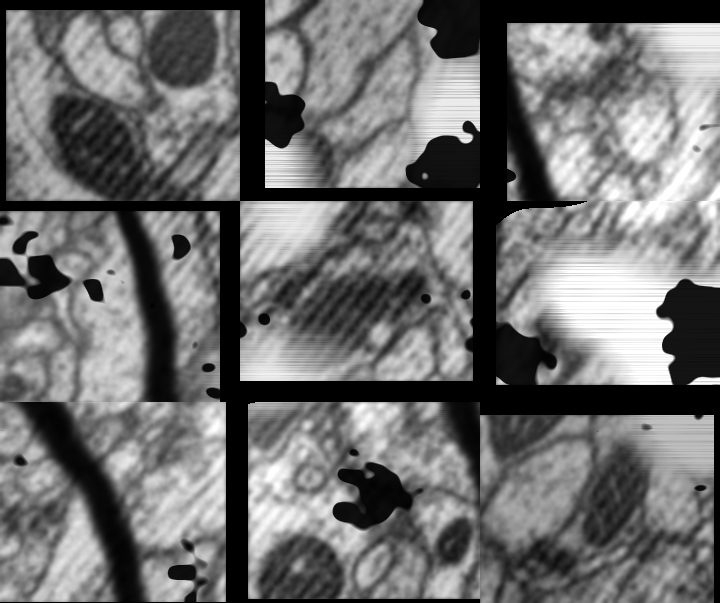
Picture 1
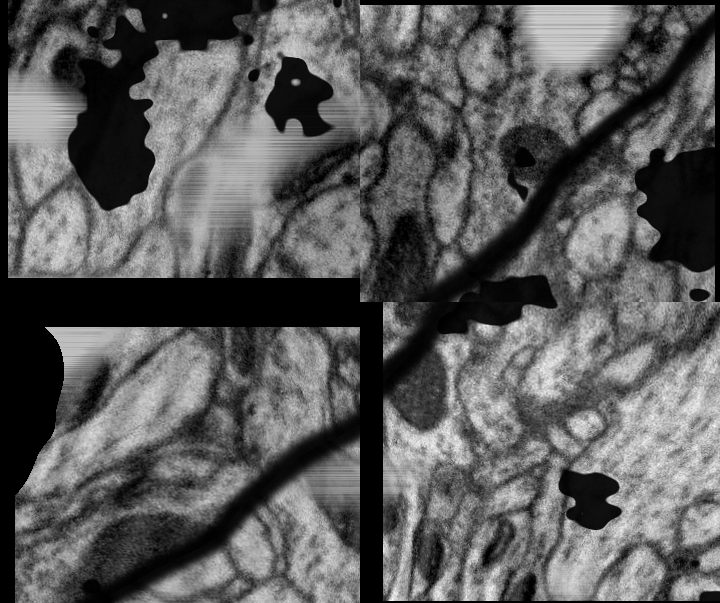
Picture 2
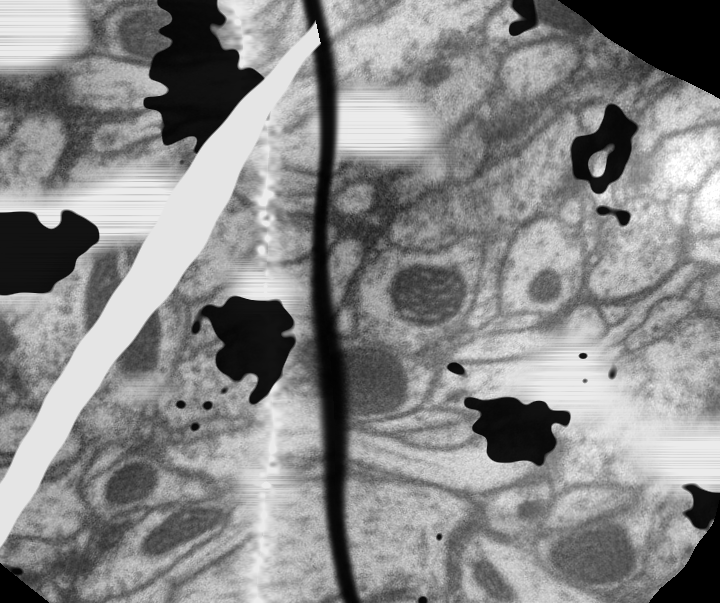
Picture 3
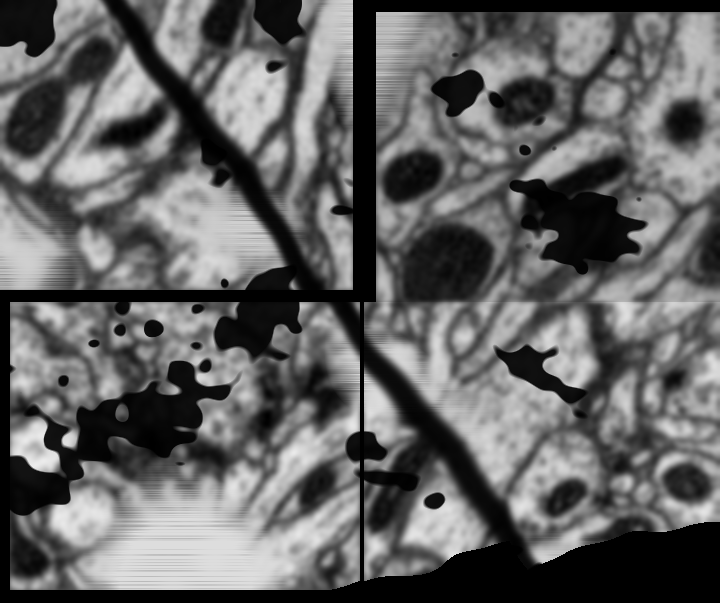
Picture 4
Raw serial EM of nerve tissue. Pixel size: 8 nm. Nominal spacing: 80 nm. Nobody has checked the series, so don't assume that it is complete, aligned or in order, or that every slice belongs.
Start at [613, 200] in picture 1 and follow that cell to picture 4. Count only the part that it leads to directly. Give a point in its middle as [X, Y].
[605, 98]

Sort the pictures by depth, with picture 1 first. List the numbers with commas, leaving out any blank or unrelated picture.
1, 2, 3, 4

